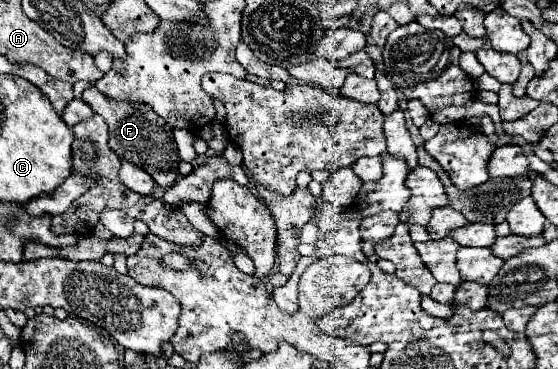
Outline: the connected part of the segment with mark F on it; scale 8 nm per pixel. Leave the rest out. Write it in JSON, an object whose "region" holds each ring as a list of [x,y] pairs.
{"region":[[[95,87],[87,89],[83,93],[83,101],[93,107],[109,125],[109,147],[121,157],[127,159],[141,169],[145,169],[157,185],[173,185],[177,179],[177,165],[179,165],[179,155],[177,155],[177,145],[173,141],[173,129],[167,125],[163,117],[153,113],[149,105],[133,103],[133,101],[109,101],[103,93],[99,93]]]}

